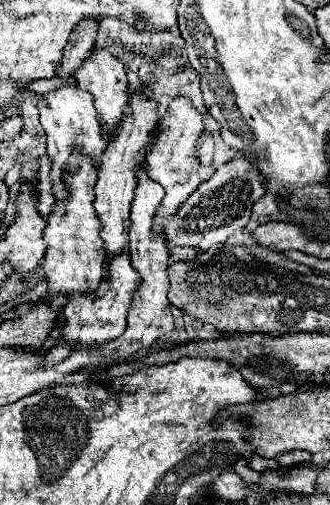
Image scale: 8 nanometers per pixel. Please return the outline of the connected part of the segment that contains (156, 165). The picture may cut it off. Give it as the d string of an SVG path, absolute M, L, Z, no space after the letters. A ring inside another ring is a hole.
M176 97L170 103L168 113L164 115L162 123L158 125L158 141L156 141L154 149L150 151L150 155L146 155L148 177L158 181L166 191L166 197L164 197L164 201L162 201L158 213L156 213L156 219L154 219L154 231L160 231L162 221L168 215L174 215L178 211L178 207L200 185L200 177L198 177L198 165L200 163L194 159L194 151L196 151L196 139L202 133L202 129L204 129L204 123L202 123L200 113L184 97Z

